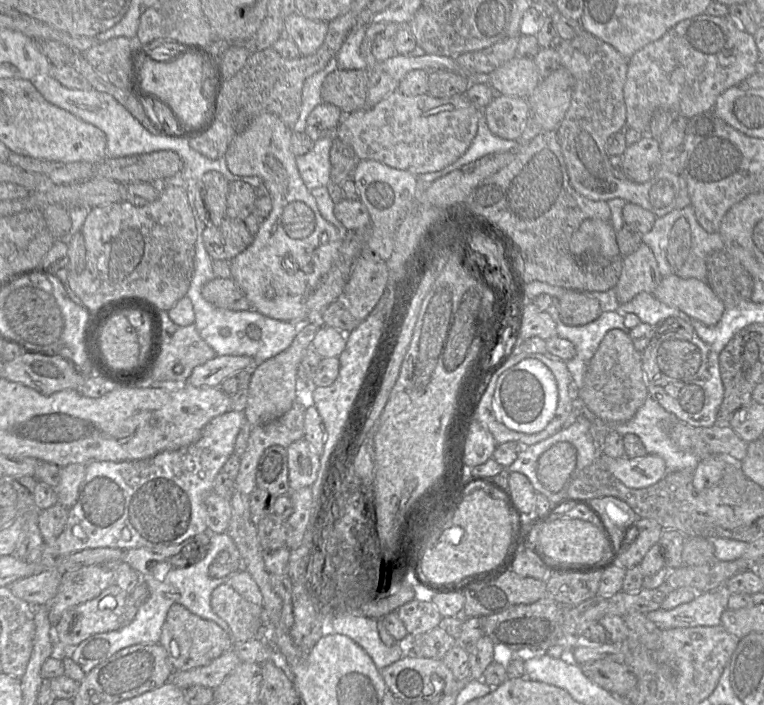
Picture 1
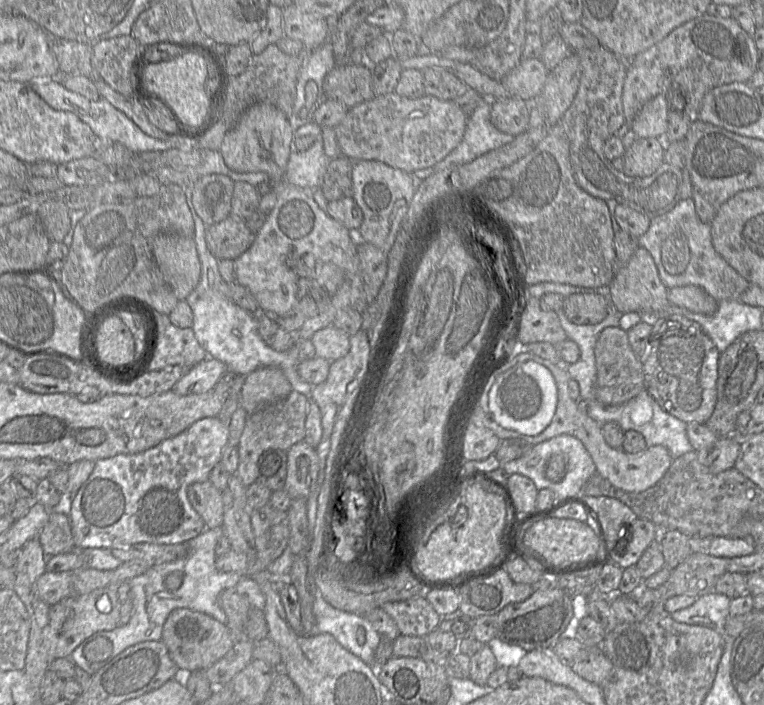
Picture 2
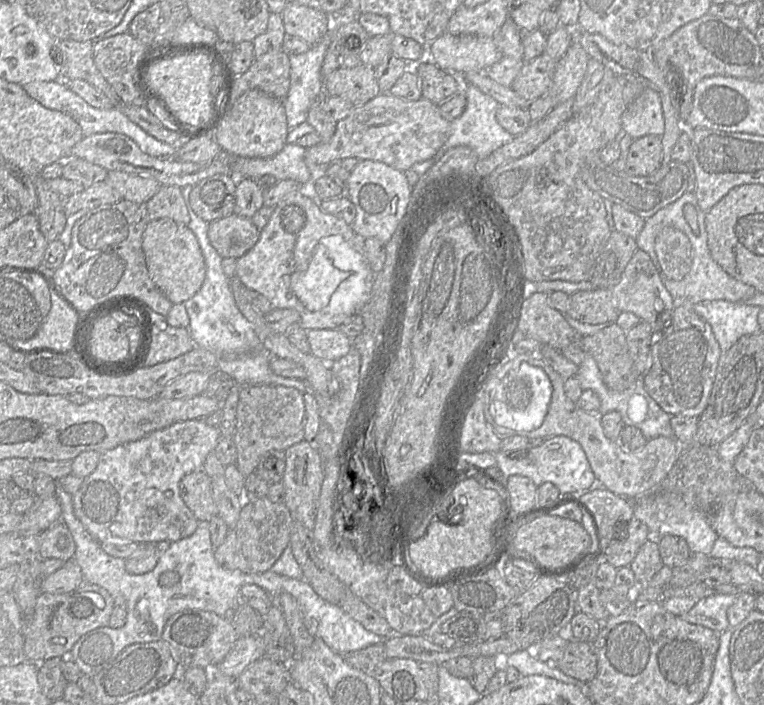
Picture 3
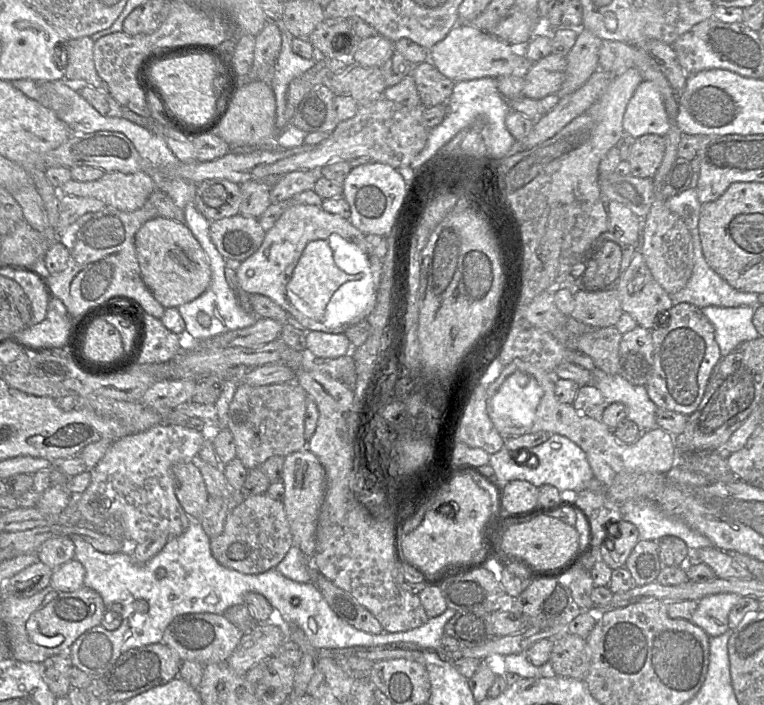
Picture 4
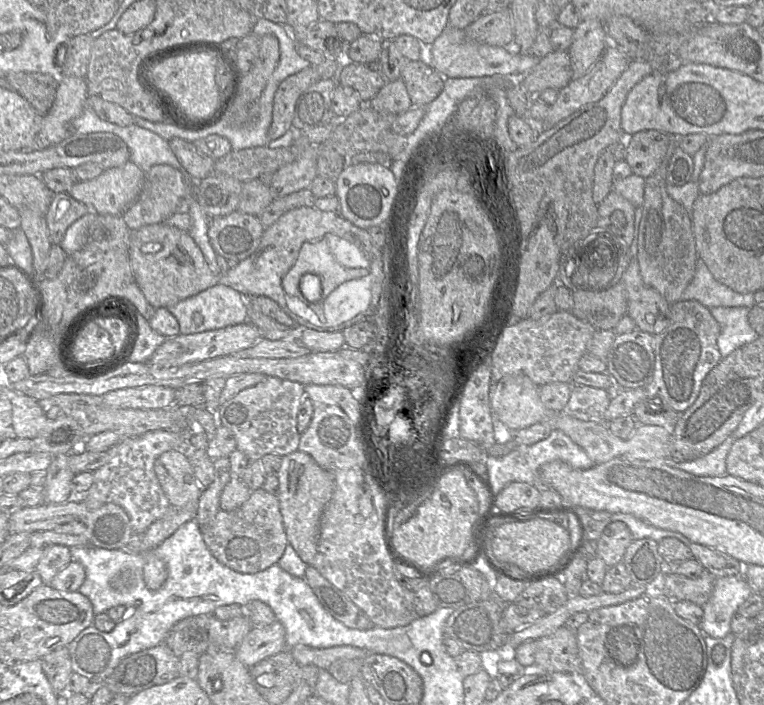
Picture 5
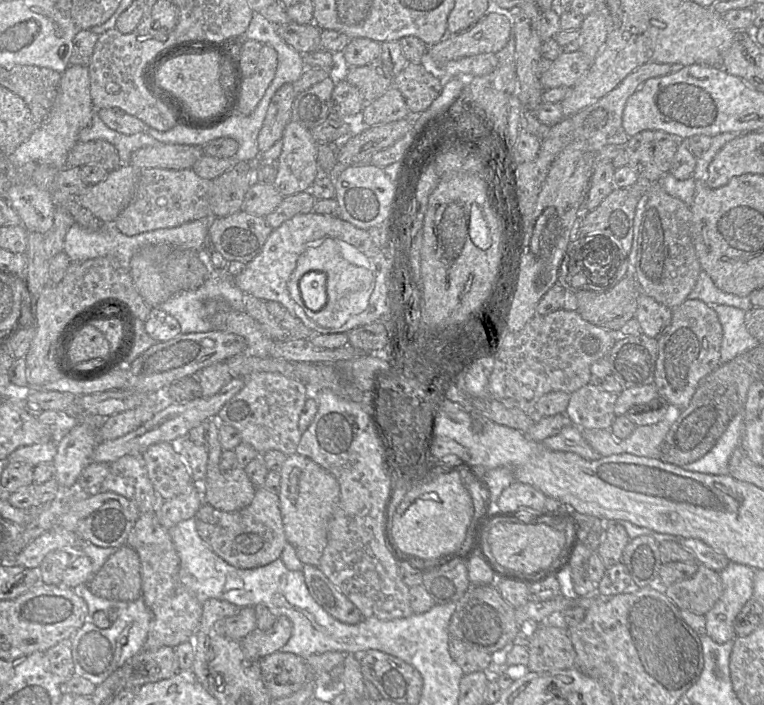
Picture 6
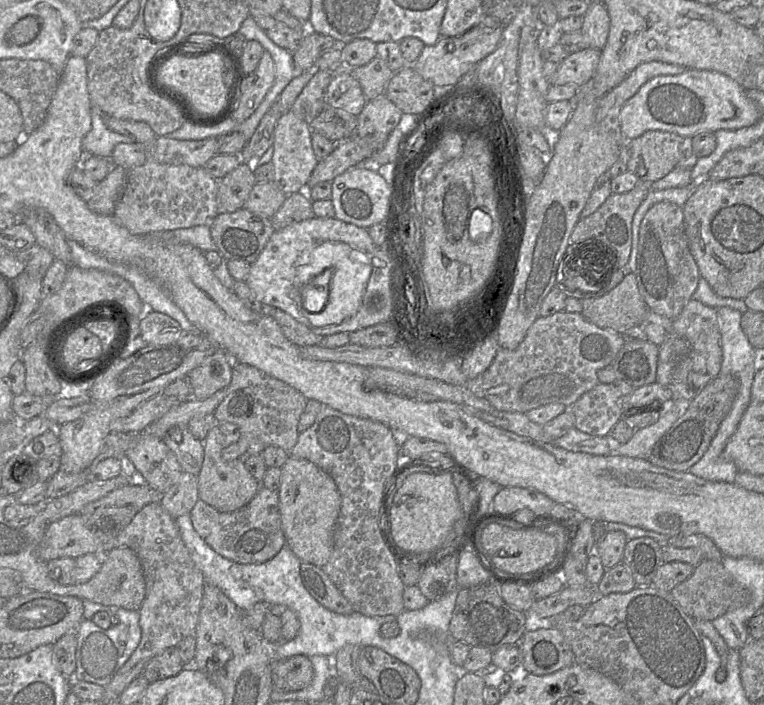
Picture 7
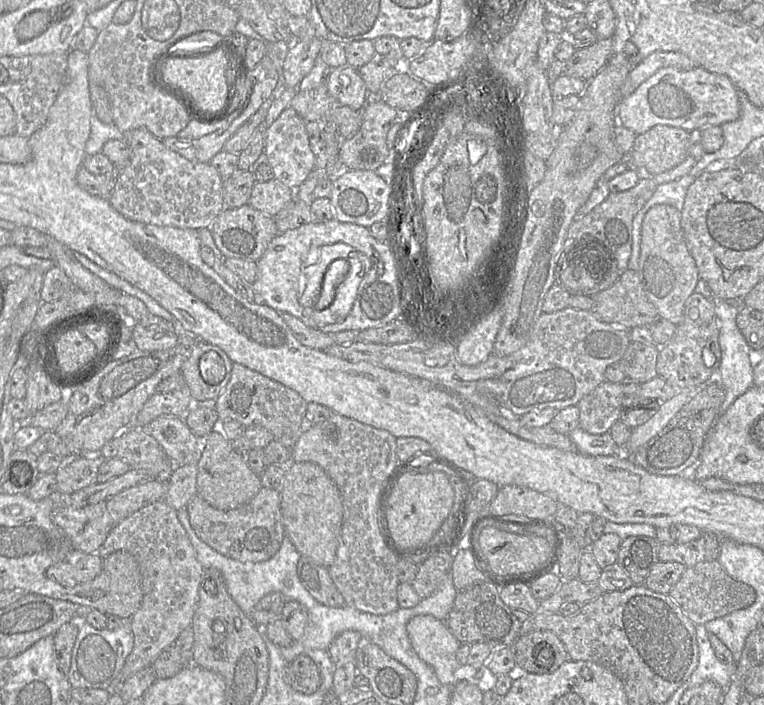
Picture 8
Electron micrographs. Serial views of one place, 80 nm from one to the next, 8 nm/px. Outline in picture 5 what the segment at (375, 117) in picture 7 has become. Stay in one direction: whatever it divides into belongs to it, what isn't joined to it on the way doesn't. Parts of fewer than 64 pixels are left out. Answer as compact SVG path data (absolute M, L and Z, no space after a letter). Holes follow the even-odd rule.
M402 79L387 82L367 104L379 113L400 115L412 107Z

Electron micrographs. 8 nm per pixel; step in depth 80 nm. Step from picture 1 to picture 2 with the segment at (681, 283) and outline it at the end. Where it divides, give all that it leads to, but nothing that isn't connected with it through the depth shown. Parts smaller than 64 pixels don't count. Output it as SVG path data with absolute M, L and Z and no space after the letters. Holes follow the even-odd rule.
M695 285L670 288L667 297L673 305L704 315L713 315L718 308L718 301Z

